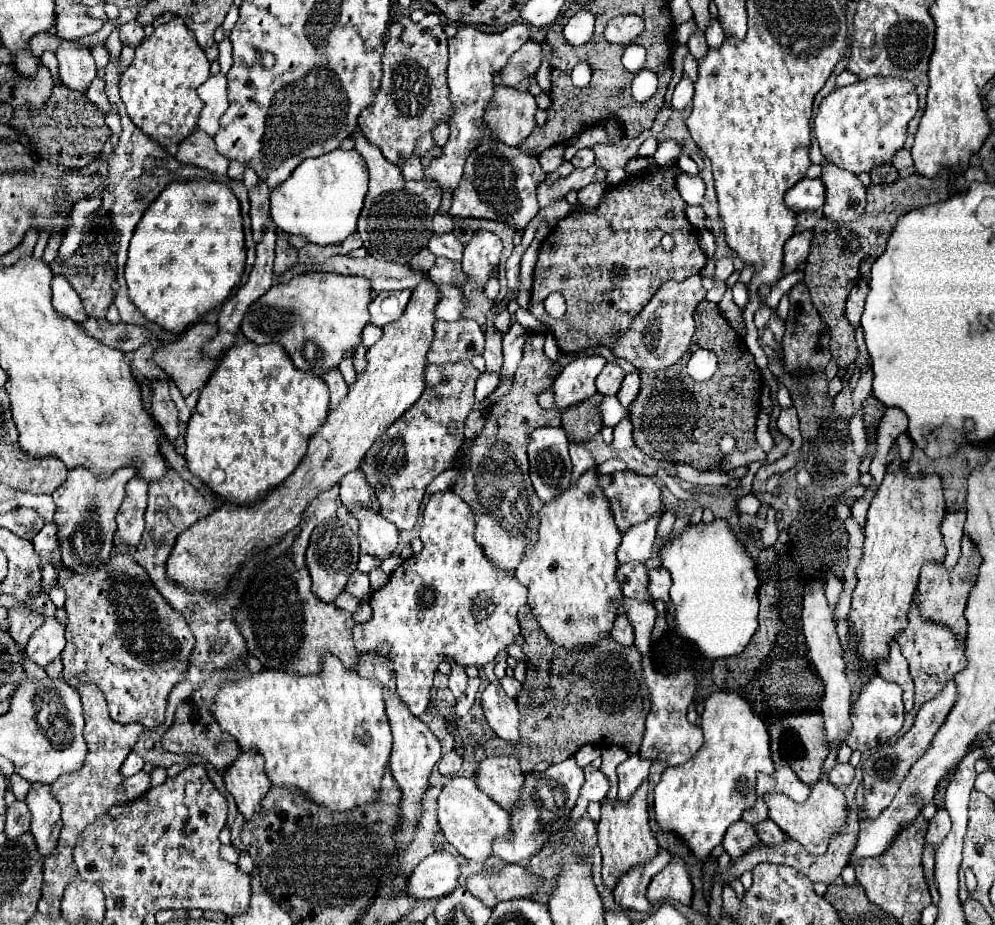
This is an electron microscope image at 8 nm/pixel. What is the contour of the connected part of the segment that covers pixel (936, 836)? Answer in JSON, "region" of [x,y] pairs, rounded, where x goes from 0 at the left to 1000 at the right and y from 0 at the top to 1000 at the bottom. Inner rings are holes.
{"region":[[[944,875],[940,879],[940,883],[934,888],[934,898],[932,898],[932,911],[936,911],[938,916],[942,916],[948,905],[956,898],[956,885],[954,885],[954,879],[952,875]]]}

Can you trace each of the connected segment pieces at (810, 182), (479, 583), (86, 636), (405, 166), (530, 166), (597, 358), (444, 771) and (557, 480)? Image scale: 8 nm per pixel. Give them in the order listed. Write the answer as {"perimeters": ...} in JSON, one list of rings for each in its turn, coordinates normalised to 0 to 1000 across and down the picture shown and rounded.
{"perimeters":[[[[805,194],[789,209],[789,222],[799,230],[821,228],[827,224],[829,202],[823,194]]],[[[455,531],[435,533],[427,552],[423,568],[425,596],[405,606],[391,624],[391,630],[377,639],[373,645],[375,667],[369,674],[359,674],[355,680],[357,702],[361,706],[381,706],[383,695],[391,695],[391,710],[395,715],[399,747],[411,758],[411,769],[415,773],[425,773],[433,762],[435,728],[447,710],[455,710],[463,719],[489,719],[497,708],[510,702],[522,686],[520,661],[524,654],[530,654],[530,637],[520,628],[520,624],[495,611],[485,594],[475,583],[477,561],[475,552],[463,537]]],[[[114,598],[108,609],[99,611],[95,619],[73,619],[69,615],[61,617],[57,628],[67,641],[65,661],[67,661],[67,699],[63,702],[63,730],[77,730],[79,725],[89,728],[95,738],[102,743],[110,773],[118,782],[142,782],[152,788],[162,784],[166,777],[166,762],[172,745],[186,734],[186,723],[190,717],[190,706],[196,697],[196,689],[190,682],[190,676],[156,637],[150,622],[138,606],[128,598]]],[[[413,165],[413,170],[405,172],[401,176],[401,185],[405,187],[407,196],[415,196],[415,194],[427,194],[425,189],[425,178],[423,178],[423,170],[419,170],[417,165]]],[[[485,152],[479,157],[467,176],[467,187],[461,202],[455,206],[451,230],[455,235],[485,235],[499,237],[526,248],[540,232],[540,200],[550,187],[540,178],[538,170],[524,165],[520,159],[512,159],[504,152]]],[[[588,384],[576,388],[556,412],[560,442],[566,444],[600,425],[598,410],[608,395],[610,388],[606,384]]],[[[451,812],[443,818],[439,831],[443,838],[459,838],[459,834],[463,831],[463,825],[465,825],[465,818],[459,814],[459,812]]],[[[544,462],[534,470],[532,514],[544,542],[554,542],[570,529],[574,520],[574,498],[570,490],[570,470],[566,462]]]]}

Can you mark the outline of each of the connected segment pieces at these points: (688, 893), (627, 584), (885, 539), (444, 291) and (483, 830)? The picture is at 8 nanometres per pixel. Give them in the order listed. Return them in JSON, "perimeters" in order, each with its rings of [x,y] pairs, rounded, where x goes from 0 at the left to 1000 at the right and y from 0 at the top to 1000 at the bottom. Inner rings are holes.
{"perimeters":[[[[678,926],[664,944],[656,948],[650,959],[650,972],[658,978],[664,974],[682,974],[692,978],[696,970],[696,955],[692,937],[684,926]]],[[[634,606],[620,613],[620,628],[624,632],[624,639],[628,645],[636,648],[652,648],[652,641],[648,641],[650,630],[650,615],[646,609]]],[[[904,492],[895,498],[891,505],[891,511],[887,516],[887,522],[883,524],[869,565],[869,589],[867,589],[867,604],[861,613],[861,635],[857,639],[857,652],[853,661],[853,674],[855,682],[863,691],[863,706],[871,715],[881,715],[889,708],[893,708],[893,693],[906,684],[912,676],[912,661],[916,656],[918,641],[922,639],[924,630],[924,617],[930,606],[948,606],[950,604],[950,587],[948,578],[944,574],[946,559],[950,557],[950,539],[948,539],[948,526],[946,518],[940,516],[914,516],[908,498]]],[[[441,308],[443,312],[443,325],[439,328],[439,345],[445,345],[445,347],[459,347],[459,345],[465,345],[469,343],[467,336],[469,336],[469,323],[467,323],[467,317],[465,312],[461,310],[455,310],[455,308]]],[[[453,840],[449,849],[445,851],[443,859],[439,862],[439,885],[441,885],[441,896],[445,898],[447,907],[469,929],[475,931],[487,931],[493,924],[493,909],[502,903],[512,903],[512,879],[504,875],[495,864],[491,864],[475,842],[469,840]]]]}

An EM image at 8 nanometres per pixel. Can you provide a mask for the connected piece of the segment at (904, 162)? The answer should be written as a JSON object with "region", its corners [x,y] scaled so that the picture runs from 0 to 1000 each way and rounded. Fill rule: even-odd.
{"region":[[[904,161],[904,163],[899,165],[899,170],[897,170],[895,178],[899,178],[904,185],[906,185],[906,183],[912,183],[912,181],[916,181],[916,178],[918,178],[916,165],[914,165],[912,161]]]}

